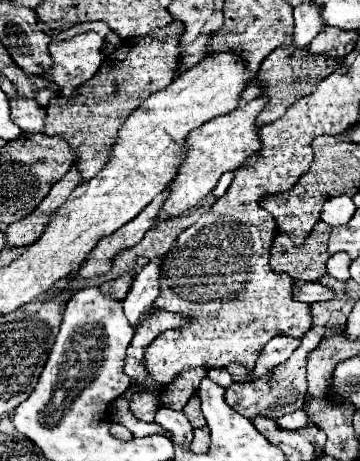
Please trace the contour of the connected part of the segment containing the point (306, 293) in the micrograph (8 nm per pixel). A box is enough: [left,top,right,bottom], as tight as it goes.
[294,282,336,304]

